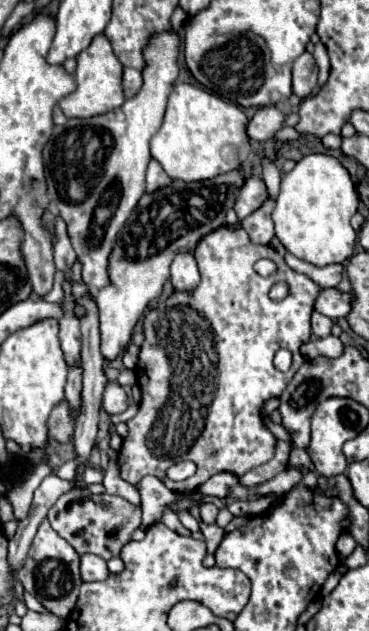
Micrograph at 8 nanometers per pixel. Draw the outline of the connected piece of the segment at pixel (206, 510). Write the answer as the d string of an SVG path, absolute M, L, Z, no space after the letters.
M210 502L200 504L200 518L202 518L206 524L214 524L216 514L218 514L218 508L216 508L214 504L210 504Z

